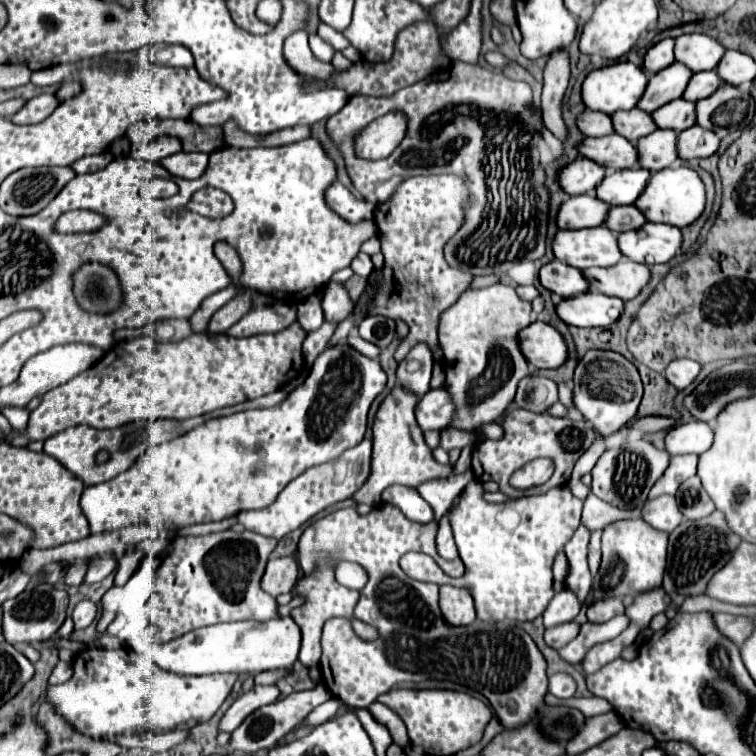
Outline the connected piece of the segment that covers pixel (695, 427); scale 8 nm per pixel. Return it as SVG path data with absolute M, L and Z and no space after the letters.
M686 422L686 424L676 424L676 428L668 430L666 434L666 450L676 456L676 454L702 454L712 446L714 432L706 422Z

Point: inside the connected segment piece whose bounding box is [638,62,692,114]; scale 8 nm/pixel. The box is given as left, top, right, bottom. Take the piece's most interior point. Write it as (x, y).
(667, 85)

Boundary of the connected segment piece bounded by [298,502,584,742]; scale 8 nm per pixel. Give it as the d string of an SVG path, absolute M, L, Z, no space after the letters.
M380 502L374 510L370 510L364 516L360 516L354 508L342 508L342 510L326 514L324 518L316 520L312 526L306 528L306 532L302 534L300 544L298 544L298 560L300 560L300 568L304 570L304 574L312 574L324 562L330 562L332 566L344 562L344 560L360 564L368 572L368 582L360 592L360 600L356 604L354 616L368 622L368 624L374 624L380 630L380 638L376 642L366 642L354 634L350 620L334 618L332 624L324 626L320 668L322 668L322 676L324 676L328 688L332 688L334 696L342 698L348 706L368 708L380 694L392 690L396 686L396 682L448 680L456 686L456 690L466 690L466 692L476 690L484 698L488 698L488 702L492 704L496 716L502 720L506 730L512 730L512 728L526 724L538 712L538 716L544 718L540 722L540 728L544 728L542 732L558 742L568 742L584 726L584 714L578 708L562 710L562 708L552 708L552 706L544 704L546 682L548 682L546 660L544 660L542 652L538 650L538 646L534 644L534 640L514 622L488 624L486 636L474 636L476 630L472 630L470 626L468 628L466 626L454 628L454 626L446 624L446 620L442 618L442 612L438 608L438 586L432 582L416 582L400 568L398 560L406 552L416 550L416 552L430 554L438 562L438 566L449 576L462 576L464 564L460 558L448 562L438 554L436 532L438 532L436 522L428 522L428 524L412 522L400 512L400 508L396 508L394 504L388 504L388 502Z

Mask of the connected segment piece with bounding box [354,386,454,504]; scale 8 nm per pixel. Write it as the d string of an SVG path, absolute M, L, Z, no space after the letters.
M392 388L392 392L382 400L376 418L374 418L374 450L372 450L372 474L368 482L354 494L354 500L360 504L378 504L380 494L390 484L406 484L418 488L424 480L438 480L440 476L452 476L452 466L442 466L432 458L430 448L424 442L424 434L414 418L414 408L418 396L404 392L402 388Z

